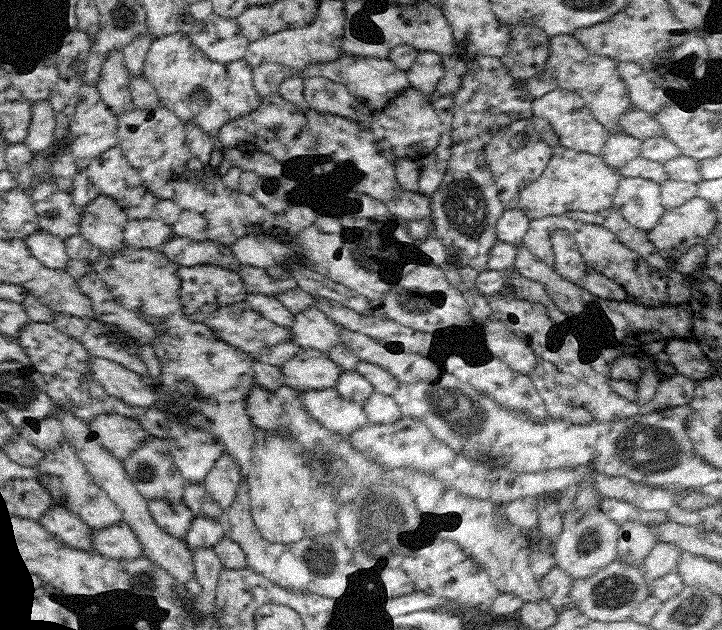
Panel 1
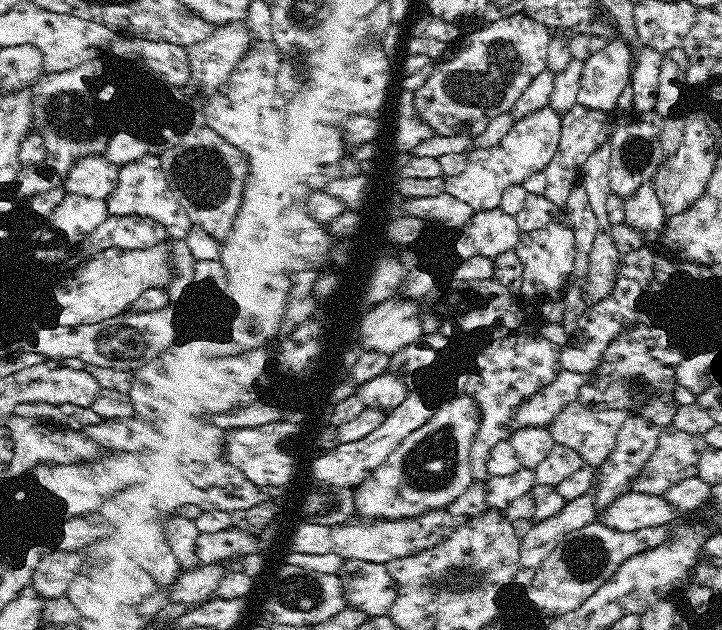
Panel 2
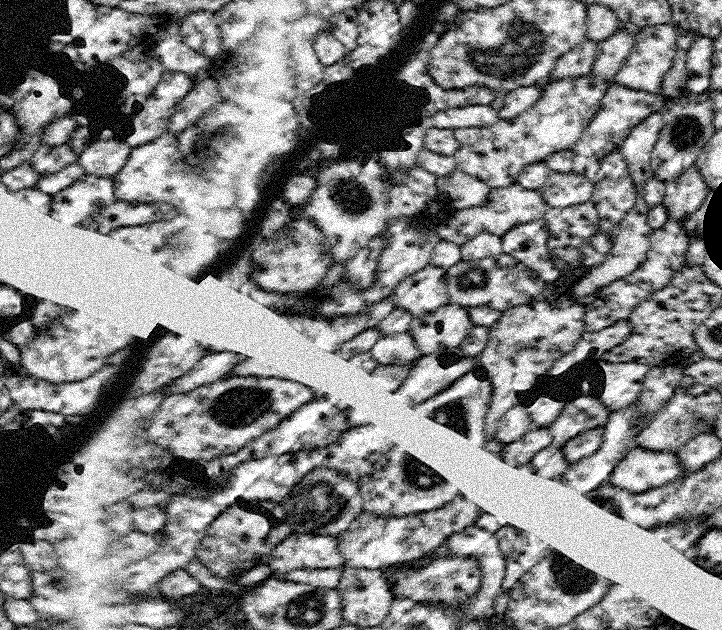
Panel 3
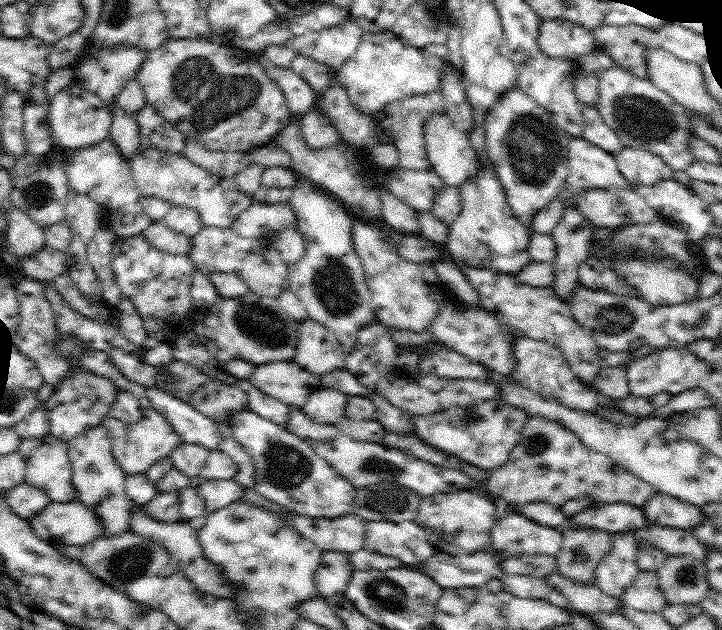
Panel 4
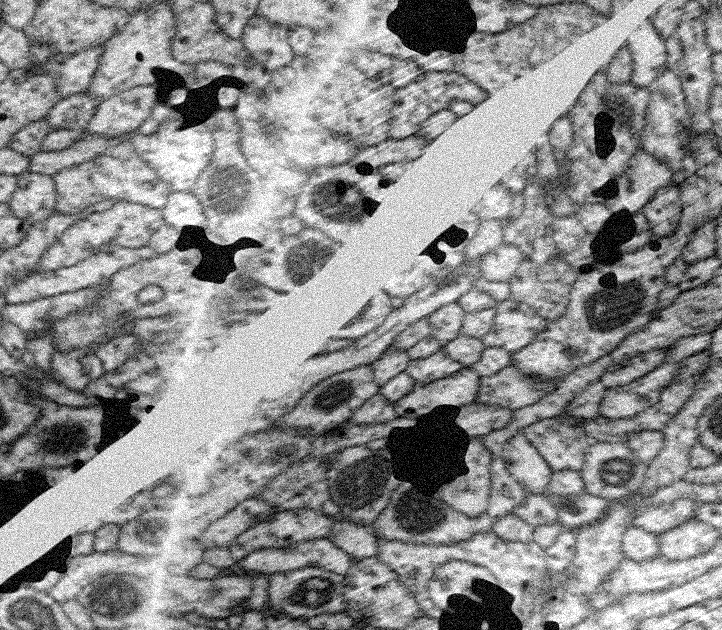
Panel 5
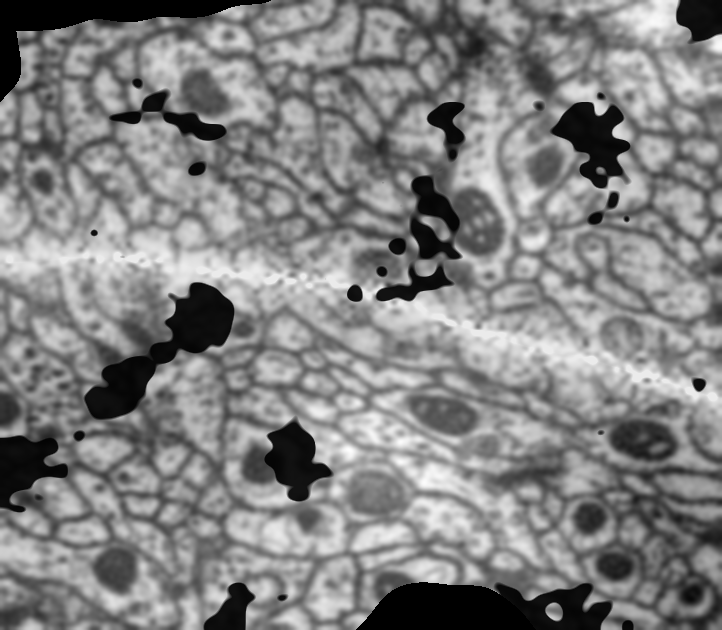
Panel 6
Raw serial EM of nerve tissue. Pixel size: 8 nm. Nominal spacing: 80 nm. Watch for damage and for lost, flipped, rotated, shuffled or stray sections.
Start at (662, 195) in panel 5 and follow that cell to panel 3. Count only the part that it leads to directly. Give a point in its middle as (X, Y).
(615, 198)

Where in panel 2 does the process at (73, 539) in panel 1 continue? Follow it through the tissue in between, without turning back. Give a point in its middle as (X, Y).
(691, 492)

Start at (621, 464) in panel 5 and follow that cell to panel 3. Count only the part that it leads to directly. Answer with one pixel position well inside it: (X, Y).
(582, 415)

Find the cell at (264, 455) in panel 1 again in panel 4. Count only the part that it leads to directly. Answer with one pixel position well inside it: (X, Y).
(287, 474)

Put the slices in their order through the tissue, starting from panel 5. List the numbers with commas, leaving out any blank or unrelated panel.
5, 1, 6, 3, 2, 4

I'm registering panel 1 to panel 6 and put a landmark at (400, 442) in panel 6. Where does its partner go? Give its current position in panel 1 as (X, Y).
(421, 460)

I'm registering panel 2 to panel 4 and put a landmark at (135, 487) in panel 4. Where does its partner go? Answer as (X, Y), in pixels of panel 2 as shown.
(583, 480)

